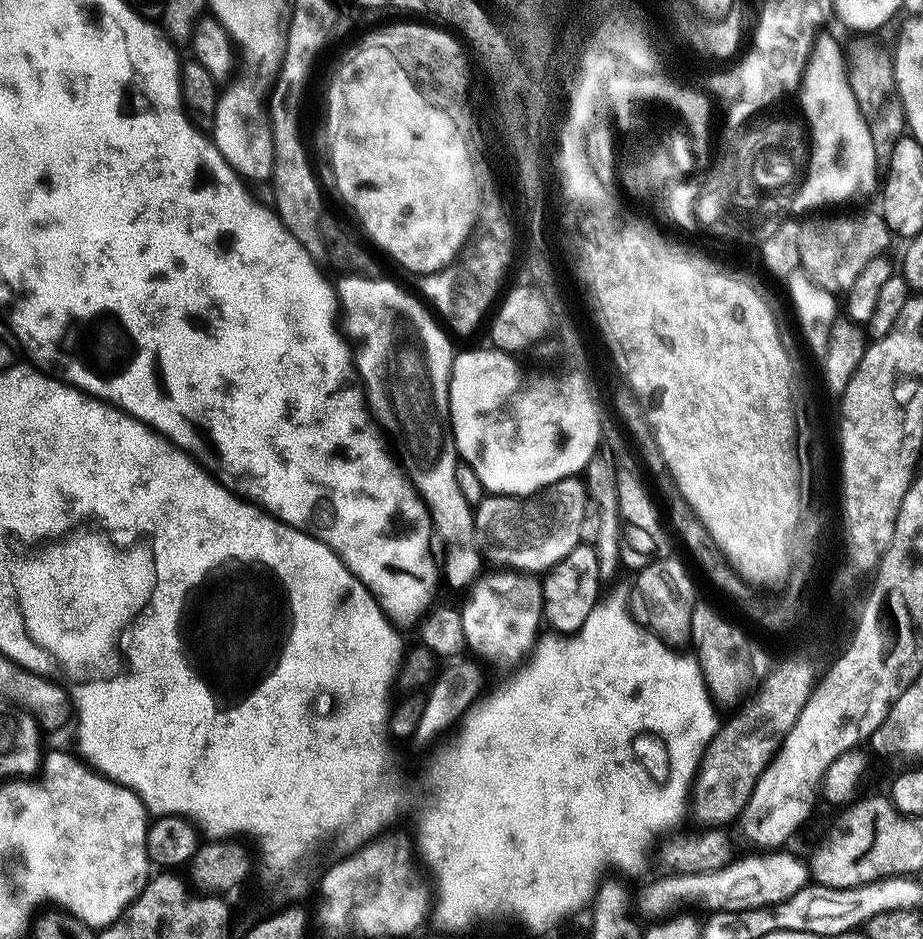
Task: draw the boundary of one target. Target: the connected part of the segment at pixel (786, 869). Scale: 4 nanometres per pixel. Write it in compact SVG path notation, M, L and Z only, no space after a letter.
M764 850L761 856L744 856L741 860L732 858L727 863L721 863L712 872L685 873L685 896L690 906L705 904L708 910L733 909L743 905L745 902L754 902L760 895L769 896L772 902L782 901L796 893L803 893L803 888L810 884L807 865L796 856L791 856L788 850Z

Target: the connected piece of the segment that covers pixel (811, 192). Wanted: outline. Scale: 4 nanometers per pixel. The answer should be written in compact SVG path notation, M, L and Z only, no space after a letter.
M805 84L798 89L798 106L803 112L805 127L816 132L816 136L809 140L809 148L816 152L816 156L808 156L807 172L796 208L807 213L828 202L842 202L852 196L870 193L876 186L878 175L874 142L853 88L844 88L844 84Z

